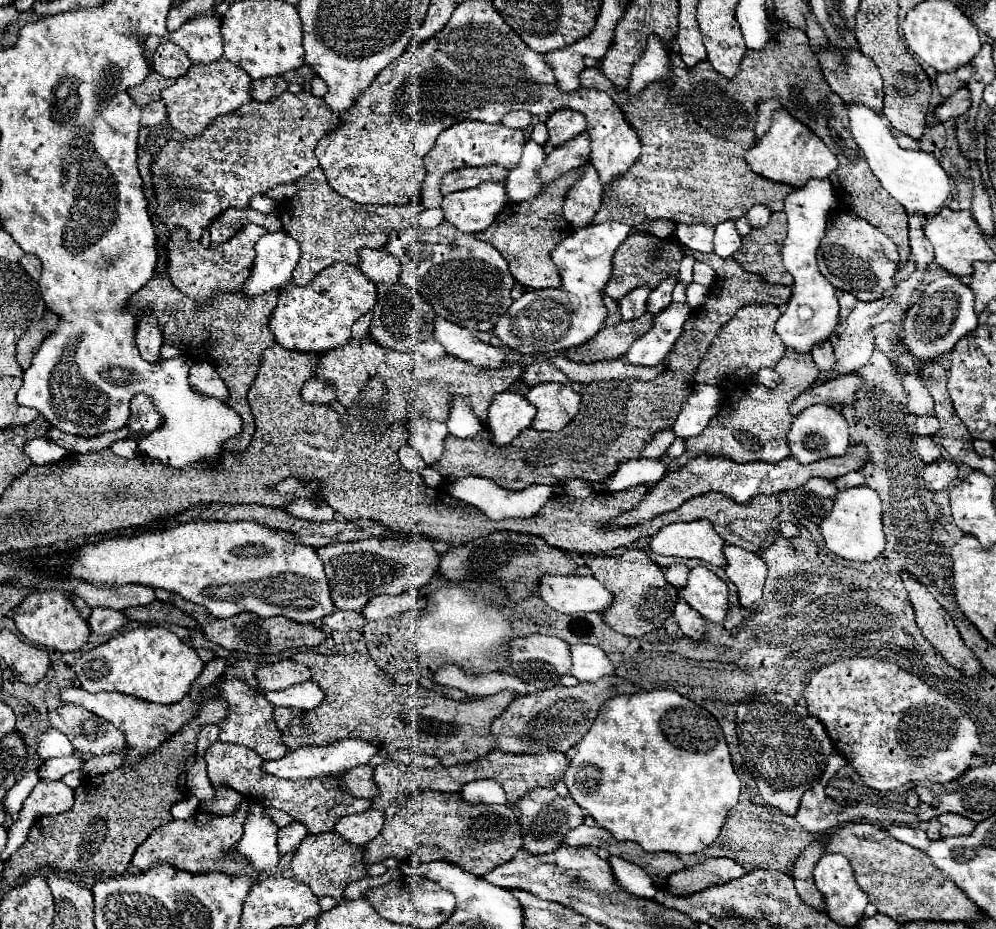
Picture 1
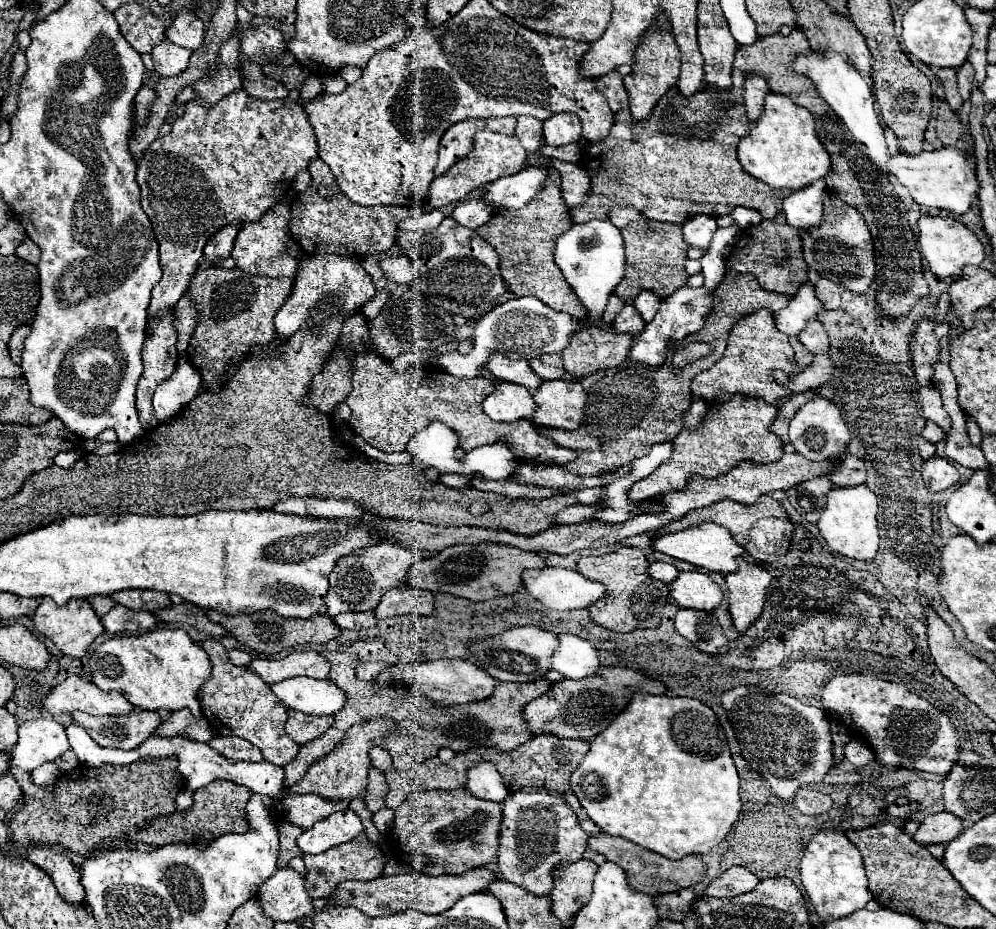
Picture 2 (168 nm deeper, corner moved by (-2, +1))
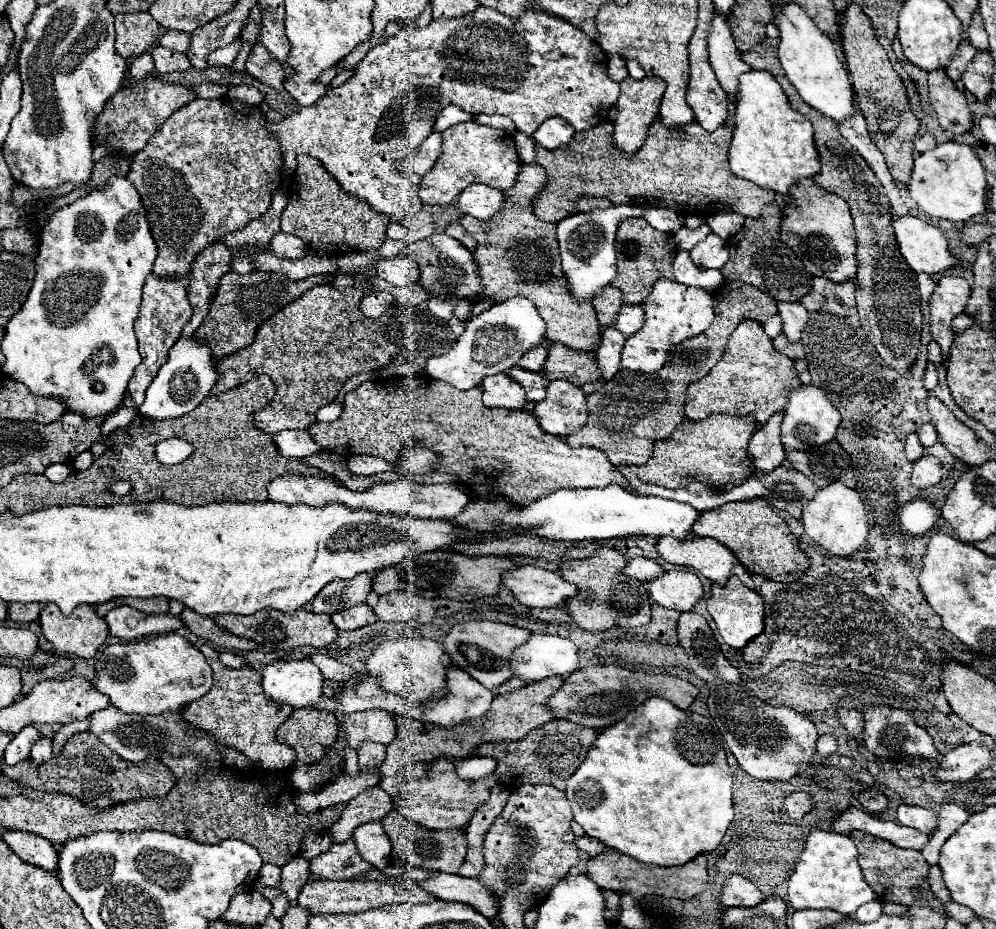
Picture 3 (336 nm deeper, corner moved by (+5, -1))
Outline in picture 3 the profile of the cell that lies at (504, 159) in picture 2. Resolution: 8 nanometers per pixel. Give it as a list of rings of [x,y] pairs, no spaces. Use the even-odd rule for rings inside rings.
[[[465,122],[451,126],[441,134],[443,134],[443,152],[437,158],[437,164],[423,176],[419,186],[419,196],[423,204],[433,206],[453,204],[457,196],[463,192],[463,188],[475,182],[501,190],[515,184],[521,168],[521,158],[515,150],[515,142],[511,142],[511,138],[505,132]]]

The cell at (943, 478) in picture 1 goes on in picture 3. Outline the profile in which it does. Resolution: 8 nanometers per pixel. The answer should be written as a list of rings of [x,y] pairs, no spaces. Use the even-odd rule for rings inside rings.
[[[923,456],[913,462],[911,484],[917,488],[931,488],[941,480],[941,464],[933,456]]]

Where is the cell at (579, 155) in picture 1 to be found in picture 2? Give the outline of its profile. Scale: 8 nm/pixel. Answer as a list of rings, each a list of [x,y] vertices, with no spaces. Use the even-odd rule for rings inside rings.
[[[546,162],[526,166],[512,176],[504,176],[496,182],[490,182],[484,188],[484,196],[496,208],[522,208],[540,192],[540,188],[544,188],[550,170],[552,168]]]

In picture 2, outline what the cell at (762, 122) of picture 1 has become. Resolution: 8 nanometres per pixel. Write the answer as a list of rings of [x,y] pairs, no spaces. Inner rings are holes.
[[[748,74],[746,82],[744,82],[744,102],[746,102],[746,112],[750,122],[754,122],[756,118],[760,118],[760,114],[764,112],[764,98],[770,92],[768,84],[764,78],[760,78],[758,74]]]

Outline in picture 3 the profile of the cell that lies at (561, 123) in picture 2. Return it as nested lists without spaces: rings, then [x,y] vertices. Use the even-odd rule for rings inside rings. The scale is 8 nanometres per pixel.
[[[549,118],[549,120],[545,120],[537,128],[537,132],[533,134],[533,138],[541,146],[545,146],[547,150],[551,150],[551,148],[559,148],[563,144],[569,144],[569,140],[573,138],[573,134],[575,134],[575,128],[567,120],[563,120],[563,118]]]

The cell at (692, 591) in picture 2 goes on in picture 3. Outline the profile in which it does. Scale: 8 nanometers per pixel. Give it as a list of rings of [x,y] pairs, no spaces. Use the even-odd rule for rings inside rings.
[[[665,572],[659,578],[645,582],[649,596],[663,608],[673,608],[679,612],[687,612],[695,606],[697,600],[703,598],[701,580],[693,572]]]

